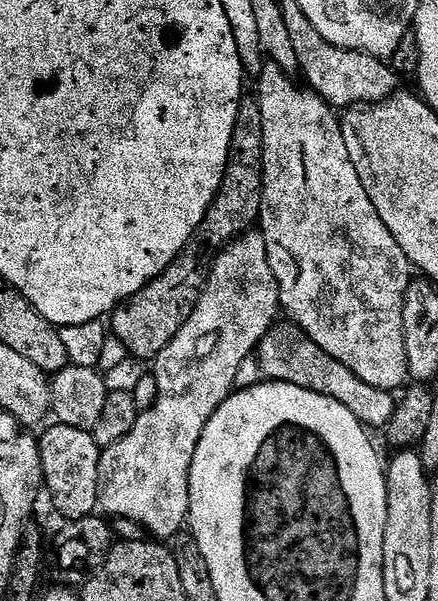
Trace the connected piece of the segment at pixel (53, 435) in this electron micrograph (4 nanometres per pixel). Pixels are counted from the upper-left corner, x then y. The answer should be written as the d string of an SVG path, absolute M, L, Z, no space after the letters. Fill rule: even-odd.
M59 423L53 427L40 436L38 446L45 491L50 491L50 500L63 521L93 516L99 507L98 483L103 449L95 442L93 431Z

